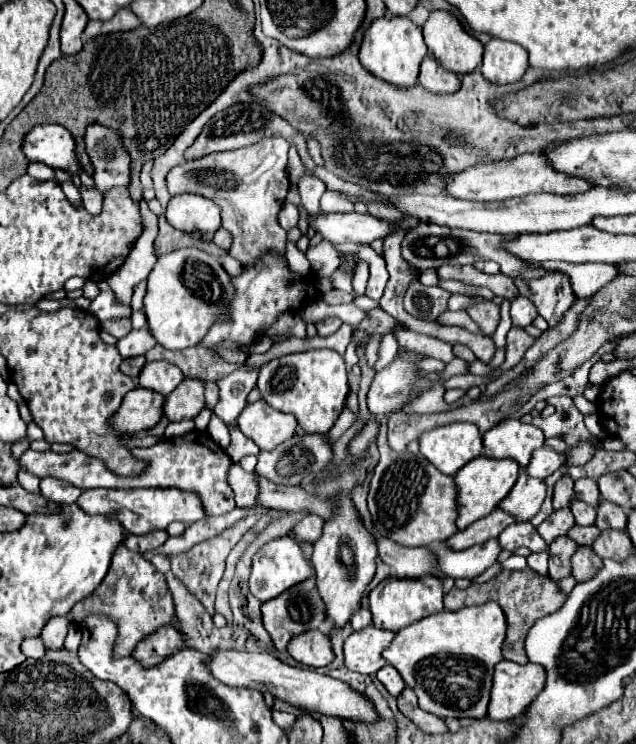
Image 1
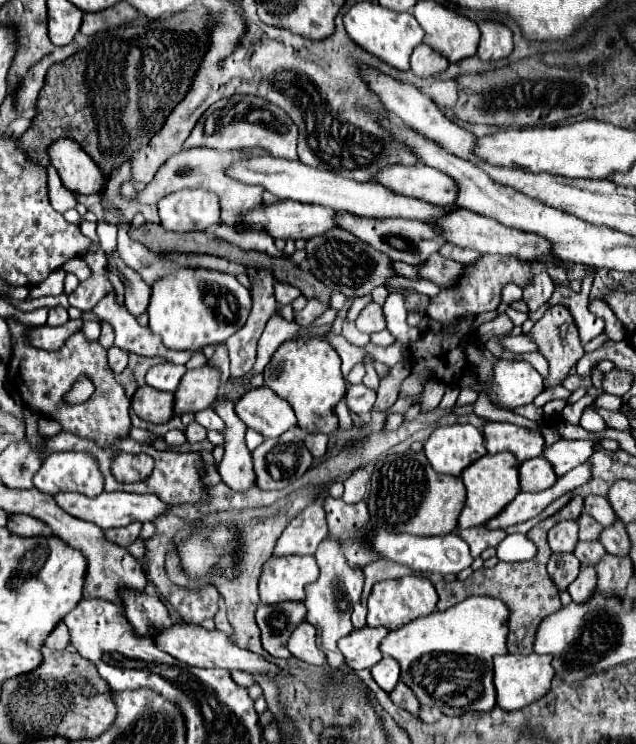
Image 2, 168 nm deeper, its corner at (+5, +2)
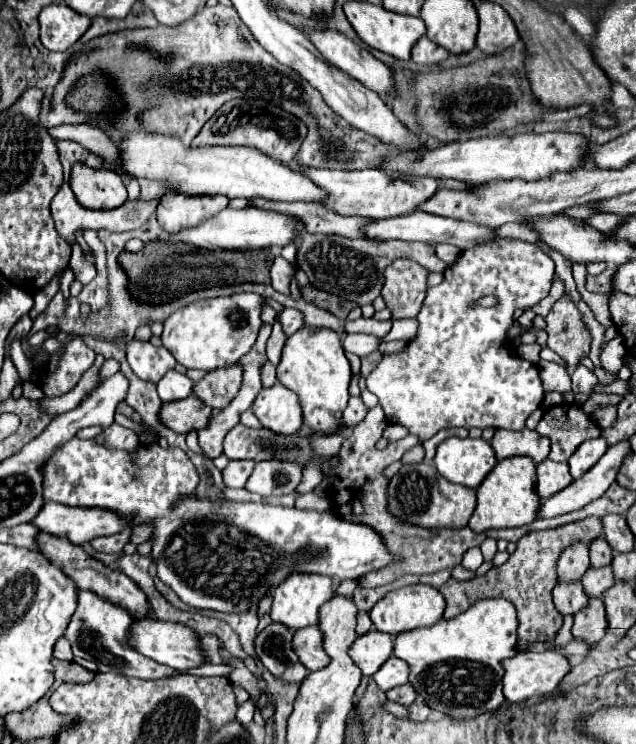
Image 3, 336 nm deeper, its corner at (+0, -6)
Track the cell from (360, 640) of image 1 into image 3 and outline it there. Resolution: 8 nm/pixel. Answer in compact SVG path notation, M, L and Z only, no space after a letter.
M372 629L366 635L360 635L352 643L348 653L352 661L360 667L362 675L374 675L380 665L392 655L392 645L392 635Z

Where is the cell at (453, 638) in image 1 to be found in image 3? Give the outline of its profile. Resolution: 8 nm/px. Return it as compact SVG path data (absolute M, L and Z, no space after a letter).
M508 599L476 601L454 619L394 637L394 655L410 665L410 683L426 703L444 715L468 719L504 703L502 659L516 655L516 609Z

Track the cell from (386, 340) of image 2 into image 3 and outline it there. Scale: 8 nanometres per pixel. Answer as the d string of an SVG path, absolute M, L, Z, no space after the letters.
M348 333L348 335L342 339L342 345L344 345L344 349L346 349L348 353L354 353L354 355L358 355L358 357L366 357L366 355L370 355L374 349L378 349L380 341L378 341L378 337L374 337L374 335L364 335L364 333L350 335L350 333Z

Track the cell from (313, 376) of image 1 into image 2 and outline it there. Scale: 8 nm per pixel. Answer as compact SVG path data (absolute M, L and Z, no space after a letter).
M323 337L283 343L267 363L263 379L271 391L275 391L293 407L297 415L297 425L305 433L331 435L337 431L339 423L335 415L335 405L345 395L345 381L341 373L341 359Z

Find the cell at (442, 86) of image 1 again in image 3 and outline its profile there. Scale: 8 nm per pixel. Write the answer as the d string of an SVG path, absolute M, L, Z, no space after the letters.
M422 37L412 47L412 61L418 65L436 65L442 63L448 57L448 51L444 47L436 47L428 37Z

